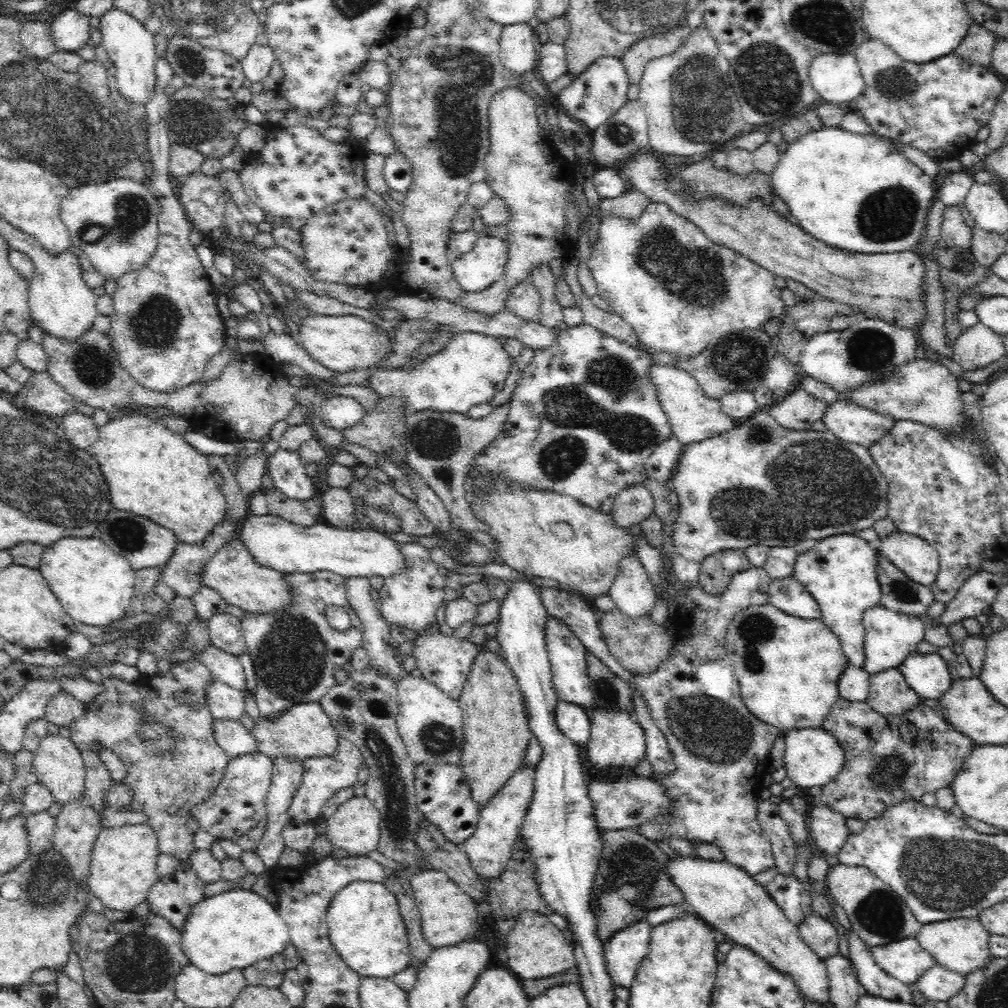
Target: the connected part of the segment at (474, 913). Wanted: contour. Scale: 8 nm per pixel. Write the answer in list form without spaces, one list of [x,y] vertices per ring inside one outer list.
[[[426,868],[409,878],[414,901],[420,913],[420,927],[425,942],[434,949],[452,947],[474,937],[478,930],[476,920],[480,910],[477,904],[445,872]]]

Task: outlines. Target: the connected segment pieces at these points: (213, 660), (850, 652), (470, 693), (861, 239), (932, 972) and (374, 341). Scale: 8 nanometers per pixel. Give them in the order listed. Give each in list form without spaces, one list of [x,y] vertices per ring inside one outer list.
[[[212,644],[194,658],[208,667],[214,681],[223,682],[225,685],[246,693],[245,670],[237,656],[228,654]]]
[[[838,534],[816,541],[814,548],[796,556],[792,577],[816,600],[822,613],[822,621],[836,634],[844,657],[852,666],[861,667],[864,662],[864,627],[863,612],[879,605],[881,588],[876,573],[876,550],[872,549],[862,538],[850,534]]]
[[[484,650],[477,655],[458,701],[463,712],[464,745],[457,764],[466,773],[472,799],[481,809],[505,785],[505,782],[508,782],[519,766],[522,766],[527,746],[533,737],[532,730],[528,728],[523,695],[520,694],[519,686],[516,685],[516,678],[500,654],[494,655]]]
[[[824,126],[822,130],[812,131],[798,140],[789,144],[788,148],[779,156],[776,168],[770,172],[771,186],[776,195],[787,204],[789,212],[800,222],[802,229],[809,235],[828,246],[836,247],[840,250],[852,251],[853,253],[876,254],[876,253],[894,253],[908,251],[924,235],[927,222],[928,206],[931,206],[934,196],[937,194],[938,181],[924,174],[922,169],[912,164],[900,151],[894,149],[892,143],[884,141],[880,135],[852,134],[846,130],[836,127]]]
[[[935,965],[916,980],[914,987],[934,1004],[946,1003],[964,987],[964,984],[965,978],[962,975]]]
[[[300,313],[298,327],[296,341],[300,343],[300,347],[306,350],[312,359],[337,373],[350,372],[356,368],[376,368],[376,364],[384,360],[386,352],[390,350],[390,340],[386,338],[386,334],[357,315]]]

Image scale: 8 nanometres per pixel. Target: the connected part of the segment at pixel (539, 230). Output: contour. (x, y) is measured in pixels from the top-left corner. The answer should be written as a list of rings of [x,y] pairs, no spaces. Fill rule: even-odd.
[[[506,87],[504,90],[498,91],[489,102],[489,141],[491,142],[488,154],[485,156],[486,161],[486,176],[484,181],[486,185],[492,189],[492,194],[502,197],[508,205],[510,211],[510,218],[506,222],[506,238],[504,243],[508,246],[507,266],[505,272],[500,276],[499,280],[490,285],[487,289],[475,292],[464,293],[463,297],[459,298],[458,305],[467,308],[468,310],[475,310],[482,314],[496,314],[504,309],[504,304],[512,289],[518,285],[522,285],[527,278],[531,276],[532,270],[536,266],[542,266],[553,260],[560,260],[568,262],[574,260],[577,241],[582,235],[587,233],[591,224],[591,218],[597,217],[599,222],[606,215],[616,215],[622,217],[626,221],[635,221],[645,210],[645,208],[652,203],[651,200],[643,196],[638,190],[626,190],[620,196],[610,199],[600,199],[598,204],[588,205],[586,215],[581,214],[579,206],[575,203],[576,180],[577,171],[575,165],[567,163],[560,153],[557,152],[555,145],[551,139],[544,136],[544,132],[539,124],[539,118],[536,115],[536,108],[539,101],[527,95],[524,91]],[[573,202],[574,208],[578,211],[579,225],[577,228],[577,238],[571,239],[566,232],[566,205]]]

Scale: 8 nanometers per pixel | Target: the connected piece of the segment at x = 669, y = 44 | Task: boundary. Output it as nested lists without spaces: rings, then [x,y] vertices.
[[[686,24],[666,33],[642,38],[643,40],[636,42],[629,50],[626,50],[620,60],[625,67],[628,82],[639,84],[648,62],[679,50],[687,42],[691,31],[690,26]]]

